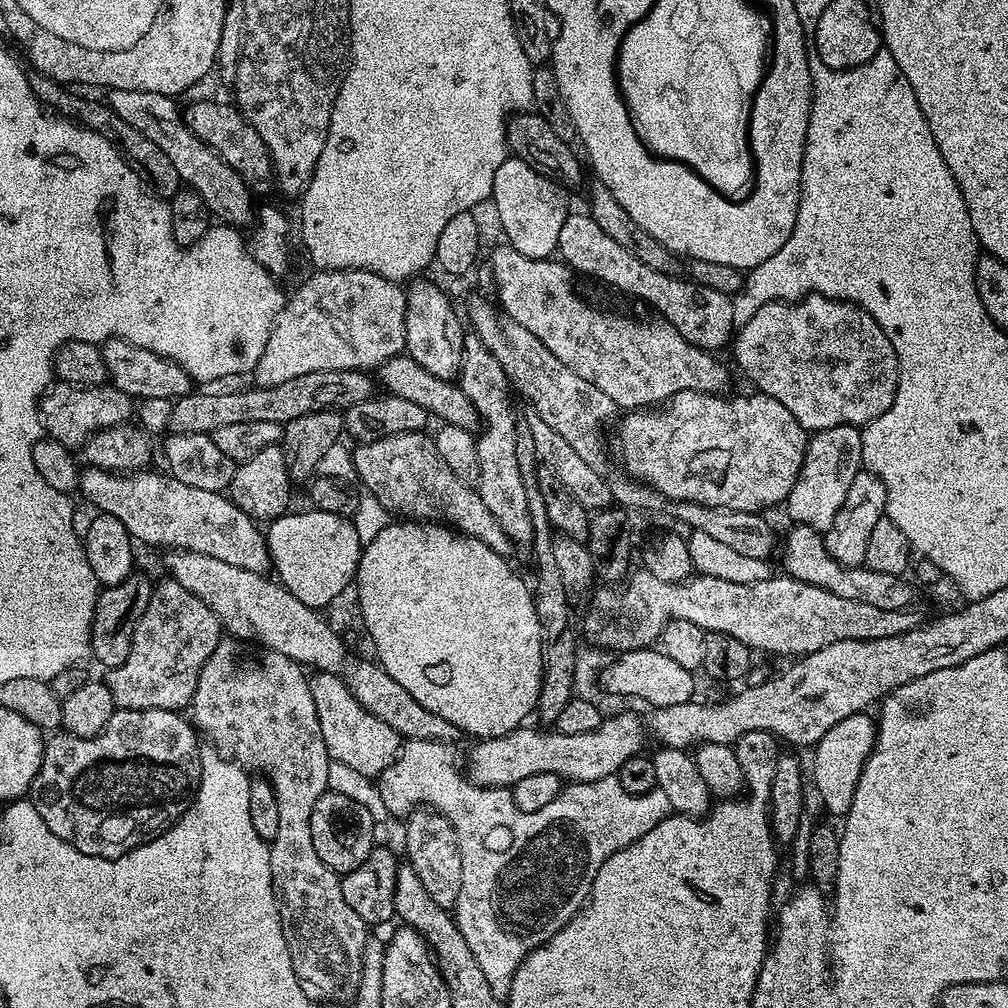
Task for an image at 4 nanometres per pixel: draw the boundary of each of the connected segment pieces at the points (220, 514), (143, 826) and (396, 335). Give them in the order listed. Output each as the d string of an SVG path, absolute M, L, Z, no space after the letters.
M88 466L80 473L78 492L96 507L97 513L118 518L133 541L157 544L163 550L206 554L242 570L269 571L265 533L261 529L259 532L257 521L246 515L224 492L198 490L198 486L186 486L186 482L178 482L171 474L159 476L152 471L121 474Z
M122 708L112 715L110 722L106 722L104 729L96 736L90 738L78 738L67 734L56 734L53 740L49 739L44 746L44 757L40 763L38 774L34 778L30 789L31 803L42 814L42 822L50 826L58 838L62 838L68 843L70 848L76 849L81 856L97 856L113 860L130 850L134 850L138 845L144 844L148 840L153 840L156 836L161 836L165 830L172 824L177 824L180 816L192 805L192 800L196 797L196 792L200 789L200 750L201 741L196 741L198 732L187 719L183 720L180 712L171 712L161 708L151 708L150 710L130 710Z
M345 268L343 270L316 270L309 280L304 280L296 288L296 293L289 295L284 302L284 309L278 314L274 326L270 330L270 338L263 341L262 358L254 369L255 383L262 388L278 386L278 382L287 382L290 378L298 378L298 374L314 374L315 372L351 372L353 370L376 370L390 358L401 355L405 351L406 342L406 298L407 291L397 281L387 280L373 272L364 272L361 268Z

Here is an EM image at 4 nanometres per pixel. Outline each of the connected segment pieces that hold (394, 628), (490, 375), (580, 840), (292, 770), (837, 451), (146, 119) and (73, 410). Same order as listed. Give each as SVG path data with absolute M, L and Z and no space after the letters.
M389 522L385 529L369 544L363 545L363 552L360 555L360 564L357 566L356 576L354 581L355 599L360 601L362 617L365 619L366 628L369 630L372 639L374 640L374 656L380 667L384 668L386 674L390 678L394 678L395 682L403 687L410 694L410 698L414 698L426 710L430 710L433 714L438 714L441 718L446 718L447 722L452 722L454 726L465 736L476 736L480 740L489 740L495 736L501 736L507 732L512 732L516 728L521 727L525 723L524 720L528 715L537 711L540 702L540 679L544 671L542 670L542 630L538 626L538 614L534 610L533 589L524 585L524 580L508 565L509 561L503 556L499 556L494 550L490 550L490 546L486 546L486 542L478 542L478 538L470 538L462 532L453 530L451 527L435 522Z
M475 334L464 337L464 360L460 363L458 383L466 398L470 398L483 424L476 436L480 459L477 487L482 502L486 502L490 514L498 518L502 530L506 530L506 538L512 541L513 545L531 545L534 526L531 525L529 503L526 500L521 471L518 470L515 449L518 416L512 413L512 402L508 398L508 392L510 393L508 376L502 370L498 358L494 358L494 354L486 350L484 343Z
M407 739L404 744L404 752L399 753L394 763L379 775L377 784L382 802L385 803L391 817L395 818L395 816L400 815L403 817L419 806L442 813L454 826L458 838L459 854L462 857L462 890L458 892L456 899L454 919L458 930L462 930L462 938L466 938L466 946L470 946L474 958L478 958L478 966L482 966L482 974L486 974L486 982L490 982L490 990L494 990L496 996L504 998L508 995L512 979L521 962L535 948L541 948L546 941L554 938L554 934L558 934L558 930L565 928L576 916L576 913L584 907L588 897L592 895L592 884L598 878L598 870L602 870L602 862L606 862L606 858L610 858L618 850L638 842L638 838L642 838L642 834L650 834L650 830L654 830L654 826L658 826L658 822L662 822L667 816L673 815L673 811L666 794L662 794L660 788L656 787L641 796L626 794L626 790L622 790L622 782L618 782L618 778L614 775L595 780L589 784L569 783L561 791L559 798L550 802L550 806L542 806L542 810L534 810L534 814L526 814L522 810L518 810L509 789L481 788L480 785L472 783L461 769L458 770L458 758L454 749L456 748L451 743Z
M221 642L214 650L214 654L210 654L210 658L200 668L198 686L190 701L190 713L192 712L190 720L201 733L208 732L209 738L212 739L209 740L211 747L218 749L229 760L236 761L249 773L259 774L272 783L272 789L278 798L278 834L270 841L270 874L272 875L272 889L276 895L278 914L282 922L282 934L286 938L286 946L290 950L290 962L294 962L294 974L300 980L301 992L309 1001L333 1000L336 1004L344 1004L348 1000L348 1004L355 1001L358 994L359 982L362 978L363 950L370 937L370 928L369 925L364 924L362 918L351 910L342 894L341 877L337 873L331 872L322 862L322 858L318 858L318 850L314 850L314 838L310 838L310 814L314 810L314 802L318 802L320 795L329 791L328 766L330 763L326 742L323 741L322 728L319 725L318 710L315 709L314 697L311 693L310 676L301 665L282 654L265 651L263 655L264 657L257 664L252 660L248 660L244 664L239 650L234 645Z
M843 424L817 432L809 439L804 465L786 501L786 509L796 524L805 524L821 534L834 526L834 518L838 518L838 510L842 510L846 494L854 482L854 474L862 471L860 434L857 425Z
M121 88L111 89L107 96L108 107L114 110L114 114L118 114L118 118L122 118L122 122L130 122L130 126L142 130L142 134L146 134L146 138L150 138L150 142L161 148L170 158L170 162L174 162L174 170L178 170L181 181L191 191L200 193L209 213L221 212L225 221L236 226L253 223L253 193L247 182L213 148L208 147L192 133L191 128L182 119L182 108L176 105L177 101L173 97L146 90Z
M56 382L40 398L40 423L51 439L70 450L80 450L95 432L129 423L133 419L132 404L133 397L111 386L80 388L76 384Z

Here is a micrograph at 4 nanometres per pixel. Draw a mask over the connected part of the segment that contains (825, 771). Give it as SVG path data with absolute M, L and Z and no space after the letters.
M867 711L850 714L850 718L842 718L842 722L834 722L826 734L814 745L814 782L818 784L825 803L824 811L828 816L843 818L850 810L850 802L854 802L854 790L860 781L864 764L876 745L878 724L868 717Z

